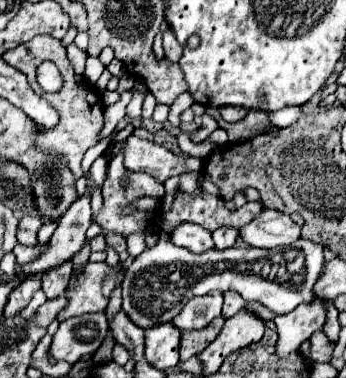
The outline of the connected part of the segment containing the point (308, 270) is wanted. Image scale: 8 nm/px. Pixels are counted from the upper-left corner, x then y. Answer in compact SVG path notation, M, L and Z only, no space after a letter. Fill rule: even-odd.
M162 235L156 247L144 251L126 269L122 283L122 309L138 327L152 327L172 321L182 307L196 295L206 295L214 289L236 291L246 301L264 303L274 315L284 315L302 303L312 303L314 283L324 265L324 245L310 239L298 239L290 247L274 249L212 249L192 253L186 247L176 247ZM244 265L262 265L260 273L246 271Z

